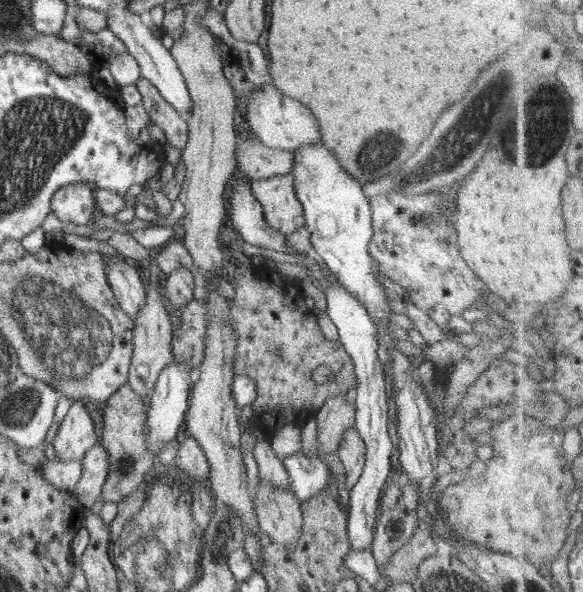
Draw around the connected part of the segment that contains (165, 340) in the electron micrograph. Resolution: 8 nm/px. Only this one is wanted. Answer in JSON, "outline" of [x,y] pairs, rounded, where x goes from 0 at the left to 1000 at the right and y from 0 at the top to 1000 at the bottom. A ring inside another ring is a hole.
{"outline":[[[257,476],[247,480],[247,486],[250,488],[250,514],[240,520],[240,527],[230,541],[230,569],[226,569],[230,591],[226,593],[221,642],[218,645],[232,666],[242,672],[249,666],[262,666],[262,655],[280,623],[286,618],[285,615],[295,615],[298,606],[297,588],[293,586],[297,568],[293,534],[290,532],[292,524],[286,520],[283,502]]]}

